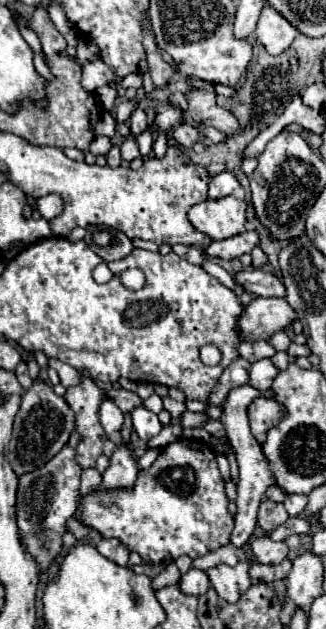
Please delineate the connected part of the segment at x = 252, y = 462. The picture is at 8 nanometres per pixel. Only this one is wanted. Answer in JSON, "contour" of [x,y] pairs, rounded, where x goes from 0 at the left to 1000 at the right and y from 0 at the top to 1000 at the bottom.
{"contour":[[[761,610],[755,614],[736,614],[736,617],[718,617],[699,626],[693,645],[687,645],[687,655],[681,655],[681,674],[693,680],[693,693],[699,693],[706,706],[712,706],[712,712],[724,715],[724,731],[730,731],[730,769],[724,769],[724,785],[730,785],[724,804],[730,804],[730,811],[724,811],[724,820],[718,820],[724,836],[718,836],[718,846],[712,846],[712,855],[706,855],[706,862],[718,868],[748,868],[767,859],[767,852],[773,852],[773,846],[785,839],[791,801],[804,798],[816,776],[840,769],[840,754],[822,744],[822,731],[810,728],[810,722],[798,715],[798,706],[785,703],[785,696],[767,687],[761,661],[755,661],[755,649],[791,630],[825,633],[840,630],[840,623],[834,623],[834,618],[816,620],[816,623],[798,623],[798,620],[773,617],[773,614],[761,614]]]}

